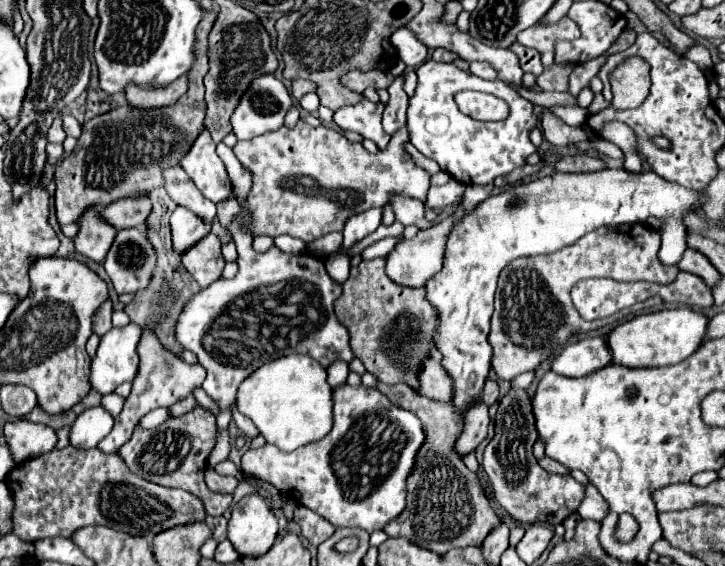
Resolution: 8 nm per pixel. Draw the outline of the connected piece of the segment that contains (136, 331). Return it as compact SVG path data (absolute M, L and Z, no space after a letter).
M128 324L124 328L112 328L100 340L96 356L90 366L90 388L104 394L114 392L122 382L132 382L138 370L136 344L142 328Z

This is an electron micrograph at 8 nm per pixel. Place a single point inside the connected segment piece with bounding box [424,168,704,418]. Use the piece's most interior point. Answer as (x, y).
(539, 217)

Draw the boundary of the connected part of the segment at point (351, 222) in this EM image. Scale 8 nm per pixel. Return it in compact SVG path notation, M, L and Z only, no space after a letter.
M370 208L368 212L362 212L358 216L352 216L344 224L344 242L342 246L352 246L354 242L362 240L364 236L372 234L382 220L382 210L380 208Z

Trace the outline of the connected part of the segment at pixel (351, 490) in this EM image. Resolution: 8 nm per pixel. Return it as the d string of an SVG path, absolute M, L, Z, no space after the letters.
M342 384L332 390L334 402L334 426L324 440L306 444L296 452L280 452L280 448L272 444L264 444L262 448L248 450L242 456L242 472L252 474L268 484L272 484L280 494L296 498L302 506L324 516L332 526L352 526L364 528L366 532L382 530L390 520L394 520L406 508L406 480L412 474L416 464L416 452L420 444L424 444L424 426L420 418L412 412L392 404L388 396L384 396L378 388L366 388Z

